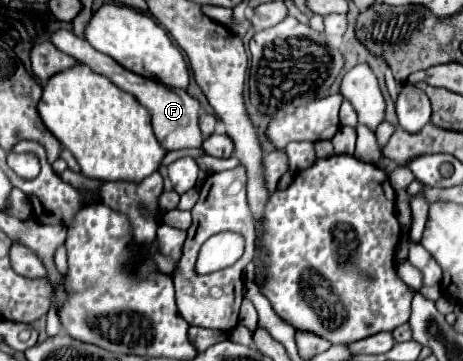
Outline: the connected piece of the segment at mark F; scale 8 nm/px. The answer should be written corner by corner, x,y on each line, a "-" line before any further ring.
58,30
58,32
50,38
50,42
52,42
54,46
58,46
62,52
70,54
72,58
76,58
78,62
90,66
96,74
102,74
102,76
106,76
108,80
112,80
112,84
116,84
120,90
130,92
130,94
150,112
154,134
156,134
158,142
160,142
162,146
166,146
166,150
200,148
200,146
202,146
204,136
202,136
200,126
198,126
200,102
198,102
196,98
192,98
186,90
164,86
162,82
156,82
156,80
152,80
152,78
144,78
144,76
140,76
140,74
134,74
134,72
122,68
118,62
114,62
114,60
108,58
106,54
94,50
86,40
74,36
74,34
68,32
68,30

